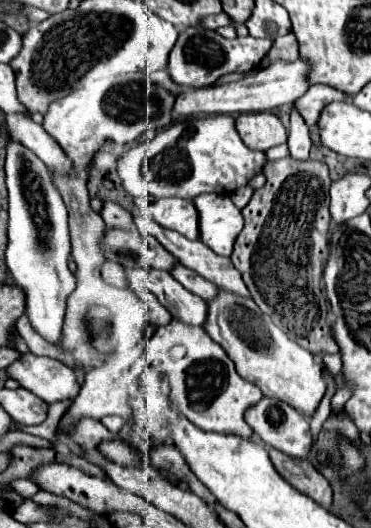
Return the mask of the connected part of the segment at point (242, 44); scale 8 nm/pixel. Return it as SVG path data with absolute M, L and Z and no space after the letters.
M189 26L179 32L179 38L177 38L173 50L169 52L169 60L167 60L169 76L175 84L187 86L187 88L213 86L225 74L231 74L231 72L247 74L247 72L257 70L259 62L265 58L265 54L269 52L271 46L273 46L273 40L269 40L269 38L259 40L259 38L247 36L247 38L227 40L227 38L219 36L215 30Z

